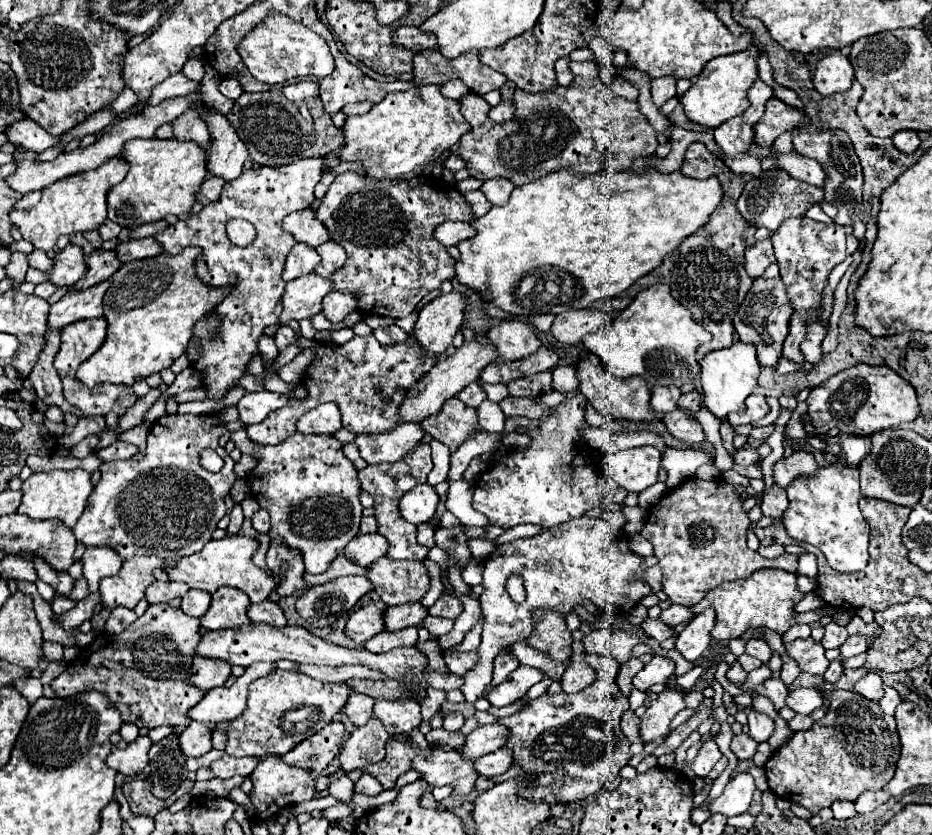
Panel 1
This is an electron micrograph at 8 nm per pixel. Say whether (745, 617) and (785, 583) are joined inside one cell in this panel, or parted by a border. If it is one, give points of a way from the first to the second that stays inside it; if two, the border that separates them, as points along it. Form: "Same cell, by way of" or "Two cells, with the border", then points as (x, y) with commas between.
Same cell, by way of (767, 604)

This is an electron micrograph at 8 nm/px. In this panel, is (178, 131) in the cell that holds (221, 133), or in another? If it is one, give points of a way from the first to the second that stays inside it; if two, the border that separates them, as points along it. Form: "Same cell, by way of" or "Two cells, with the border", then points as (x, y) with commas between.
Two cells, with the border (194, 110), (202, 116), (202, 119), (206, 120), (212, 138), (212, 141), (208, 146)

